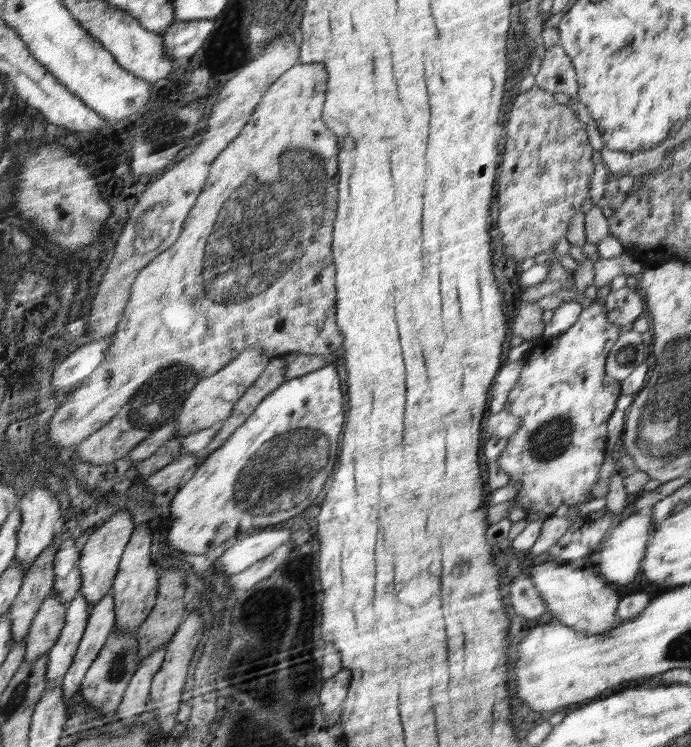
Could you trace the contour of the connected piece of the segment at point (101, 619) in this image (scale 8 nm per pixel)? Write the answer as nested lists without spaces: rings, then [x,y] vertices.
[[[113,591],[90,609],[85,632],[79,642],[74,660],[61,682],[65,702],[69,702],[84,685],[84,678],[92,664],[101,654],[111,632],[116,628],[116,605]]]

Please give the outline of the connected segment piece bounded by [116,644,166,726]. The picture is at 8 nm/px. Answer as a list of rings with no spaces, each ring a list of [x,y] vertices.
[[[165,646],[155,650],[150,656],[141,660],[136,674],[132,676],[124,700],[117,708],[117,716],[124,726],[130,726],[138,720],[138,716],[144,712],[146,700],[151,689],[153,676],[158,672],[165,657]]]

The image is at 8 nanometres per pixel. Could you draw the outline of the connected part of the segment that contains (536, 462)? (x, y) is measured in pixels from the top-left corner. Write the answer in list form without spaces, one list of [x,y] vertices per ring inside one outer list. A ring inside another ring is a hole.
[[[610,283],[607,284],[606,287],[602,287],[602,289],[598,289],[598,294],[594,302],[589,307],[582,309],[580,316],[573,326],[554,339],[540,339],[538,344],[534,345],[532,350],[526,354],[524,366],[519,374],[519,382],[515,384],[514,388],[510,391],[508,400],[504,405],[504,409],[521,420],[521,426],[519,426],[519,430],[517,430],[514,435],[508,438],[509,441],[507,442],[506,448],[503,448],[502,454],[497,458],[497,463],[507,475],[510,475],[510,481],[516,481],[518,485],[521,486],[515,498],[516,502],[518,502],[524,510],[530,508],[534,514],[546,514],[547,517],[551,517],[563,504],[572,507],[578,503],[588,503],[594,500],[594,497],[592,497],[592,490],[594,490],[594,484],[598,484],[598,474],[596,474],[596,472],[600,470],[600,466],[602,466],[602,462],[604,462],[604,458],[607,456],[605,453],[608,436],[606,422],[608,422],[612,412],[618,410],[618,400],[622,400],[621,382],[606,385],[605,364],[608,362],[609,352],[613,344],[616,343],[617,340],[621,338],[621,334],[629,328],[627,326],[616,326],[616,324],[612,324],[612,322],[608,320],[604,301],[610,292],[612,292]]]

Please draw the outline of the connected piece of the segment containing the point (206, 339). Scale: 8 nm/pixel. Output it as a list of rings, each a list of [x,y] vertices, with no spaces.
[[[311,62],[310,64],[299,63],[296,64],[292,69],[287,71],[285,75],[278,79],[269,91],[265,92],[264,98],[261,99],[261,102],[258,104],[258,107],[253,112],[252,118],[249,119],[249,122],[245,124],[245,127],[242,128],[240,134],[237,138],[217,157],[217,160],[212,164],[212,170],[209,172],[208,182],[202,187],[201,194],[198,195],[197,202],[194,203],[193,210],[189,212],[189,218],[185,220],[184,227],[182,227],[182,232],[180,234],[180,238],[178,238],[177,242],[173,244],[172,247],[168,248],[168,250],[161,252],[150,264],[147,264],[136,276],[136,280],[134,280],[134,284],[132,284],[132,290],[130,290],[130,300],[128,300],[128,304],[126,304],[126,309],[124,309],[121,321],[118,323],[116,330],[113,332],[113,339],[111,345],[109,346],[109,351],[107,355],[104,357],[104,362],[100,363],[98,368],[95,368],[86,379],[80,381],[77,385],[74,386],[69,397],[66,402],[57,408],[56,412],[52,418],[50,418],[50,422],[48,423],[48,432],[46,432],[46,436],[48,436],[49,446],[60,446],[62,448],[66,447],[76,447],[80,443],[83,442],[86,438],[89,438],[93,432],[98,431],[100,428],[105,427],[112,419],[114,419],[118,412],[122,407],[128,402],[130,398],[134,394],[136,394],[137,390],[143,386],[148,380],[154,375],[157,374],[158,371],[164,370],[166,368],[170,368],[171,366],[183,364],[184,366],[190,367],[196,374],[199,379],[208,378],[212,376],[214,373],[221,370],[229,364],[232,360],[236,359],[238,355],[241,354],[242,351],[246,351],[247,348],[262,348],[265,351],[265,354],[269,356],[270,359],[273,357],[283,357],[287,356],[294,352],[299,352],[301,354],[310,353],[310,350],[336,350],[338,346],[343,346],[342,334],[340,334],[341,329],[336,328],[336,290],[334,290],[334,264],[332,264],[332,224],[336,224],[337,220],[337,196],[340,194],[340,142],[338,141],[338,137],[332,132],[326,125],[324,121],[324,104],[325,104],[325,94],[328,93],[329,90],[329,74],[326,73],[326,66],[320,62]]]

